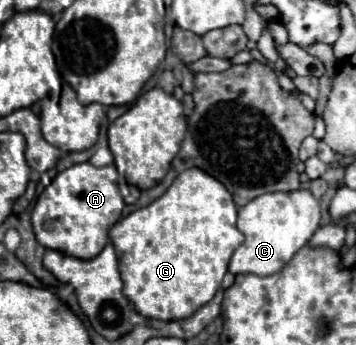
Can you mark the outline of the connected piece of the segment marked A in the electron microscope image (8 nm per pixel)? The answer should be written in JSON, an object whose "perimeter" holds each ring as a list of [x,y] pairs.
{"perimeter":[[[82,162],[62,170],[34,204],[32,228],[36,240],[48,250],[58,250],[74,258],[90,260],[98,256],[108,242],[110,228],[118,222],[124,208],[116,178],[118,172],[114,164],[96,168]]]}

